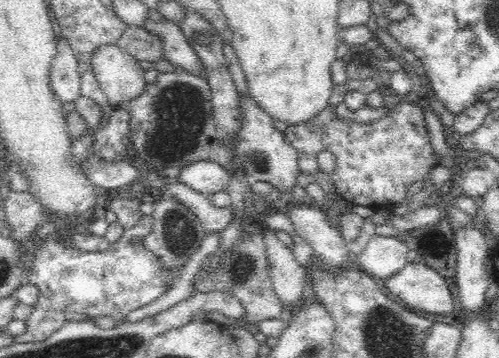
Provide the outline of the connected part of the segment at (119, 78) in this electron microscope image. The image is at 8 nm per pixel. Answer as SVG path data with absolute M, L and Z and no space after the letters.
M116 45L95 51L92 70L111 107L139 97L147 85L137 60Z

